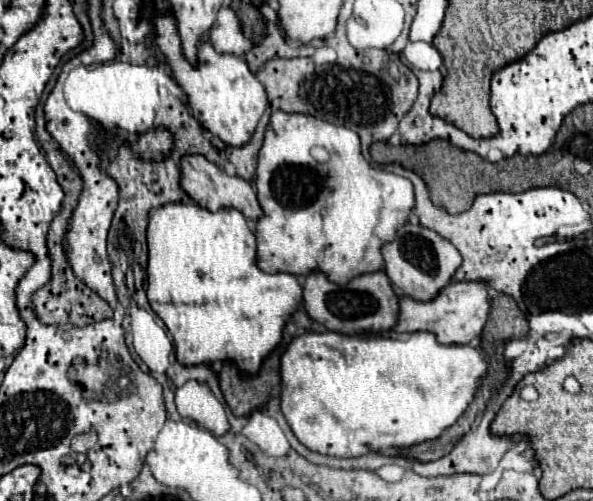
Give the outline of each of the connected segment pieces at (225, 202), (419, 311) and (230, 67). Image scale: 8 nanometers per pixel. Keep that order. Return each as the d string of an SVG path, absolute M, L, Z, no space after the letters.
M183 156L181 158L181 172L183 172L183 178L181 178L183 190L199 206L203 206L211 212L217 212L219 208L237 208L249 220L259 220L263 216L263 210L257 202L257 196L255 196L251 182L247 182L239 176L225 174L221 168L217 168L213 162L209 162L205 156Z
M451 282L431 302L417 302L413 298L403 298L395 332L427 330L433 332L441 344L471 344L481 336L485 322L489 318L489 310L491 302L485 282Z
M171 12L155 14L153 16L155 34L157 34L157 48L163 52L165 62L173 70L173 76L177 84L185 90L191 114L217 138L221 138L229 146L245 146L259 122L259 118L265 112L267 106L267 94L263 84L255 78L255 74L249 70L247 62L233 54L219 54L209 42L203 42L199 46L199 64L193 68L185 56L181 54L181 42L177 34L177 24Z

